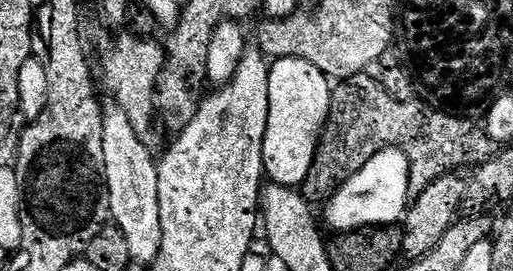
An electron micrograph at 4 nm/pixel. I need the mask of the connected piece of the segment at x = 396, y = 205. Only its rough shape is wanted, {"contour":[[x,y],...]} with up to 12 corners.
{"contour":[[379,151],[326,203],[339,234],[398,225],[412,161]]}

